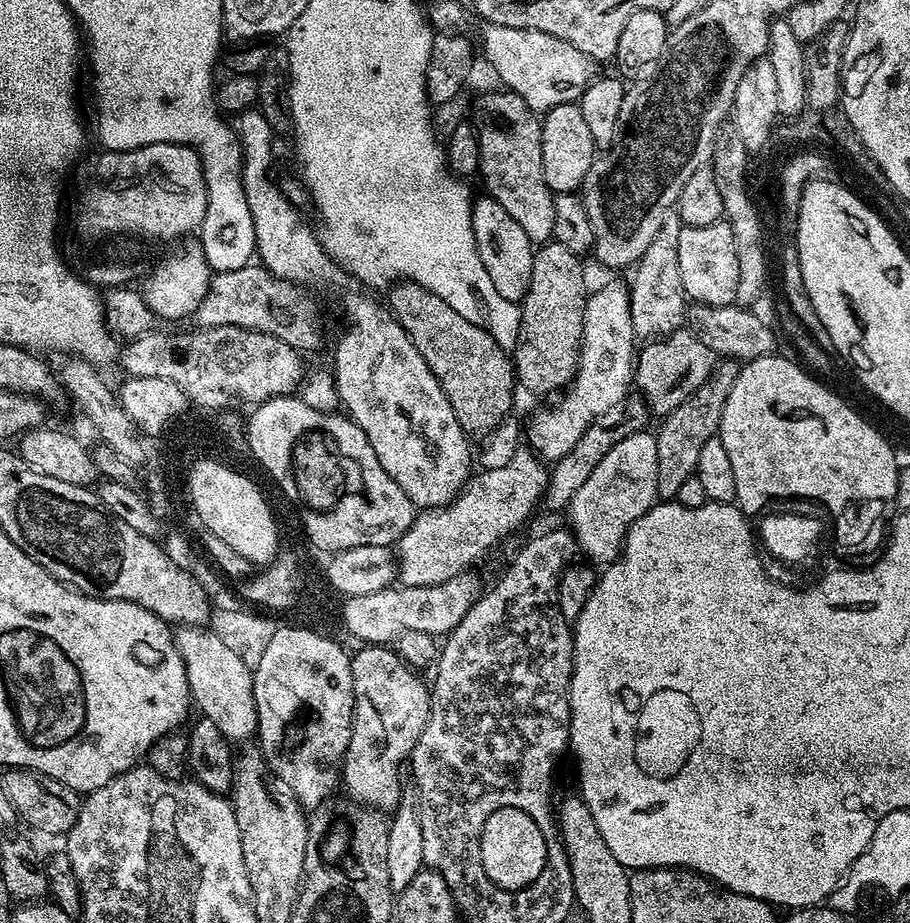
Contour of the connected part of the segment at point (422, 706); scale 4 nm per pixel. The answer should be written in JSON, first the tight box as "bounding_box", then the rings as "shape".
{"bounding_box":[341,645,431,812],"shape":[[[365,645],[362,650],[351,655],[353,678],[354,718],[348,748],[341,765],[341,781],[346,786],[347,795],[380,812],[392,812],[397,808],[404,789],[400,784],[400,764],[407,761],[417,744],[418,738],[429,720],[431,691],[429,685],[420,680],[421,676],[403,660],[398,652],[385,645]]]}

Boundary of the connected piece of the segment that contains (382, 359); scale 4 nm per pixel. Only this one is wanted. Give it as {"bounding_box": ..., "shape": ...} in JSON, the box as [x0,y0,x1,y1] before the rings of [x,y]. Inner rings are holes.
{"bounding_box":[330,291,474,509],"shape":[[[363,291],[348,292],[344,296],[344,316],[348,319],[348,333],[336,344],[336,357],[330,371],[336,378],[343,411],[370,438],[382,470],[402,486],[417,509],[440,508],[460,495],[470,479],[468,467],[474,456],[468,453],[469,437],[465,436],[438,378],[426,366],[426,358],[418,354],[414,342],[402,330],[395,316],[383,303],[371,300]]]}

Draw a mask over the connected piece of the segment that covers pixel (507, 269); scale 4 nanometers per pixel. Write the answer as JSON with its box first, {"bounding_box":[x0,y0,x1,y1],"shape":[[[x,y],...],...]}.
{"bounding_box":[472,194,534,301],"shape":[[[487,194],[481,196],[481,200],[479,197],[472,206],[472,229],[478,258],[482,258],[482,266],[486,266],[490,282],[494,282],[494,290],[498,290],[504,300],[523,301],[530,286],[534,245],[530,238],[526,238],[526,230],[522,230],[516,219],[502,207],[502,202]]]}

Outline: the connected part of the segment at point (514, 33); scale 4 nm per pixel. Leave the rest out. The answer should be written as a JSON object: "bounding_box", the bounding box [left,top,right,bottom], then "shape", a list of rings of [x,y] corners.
{"bounding_box":[480,23,597,114],"shape":[[[485,23],[483,27],[480,44],[484,47],[489,66],[504,83],[501,85],[507,91],[518,94],[534,113],[545,114],[564,103],[577,103],[580,95],[597,79],[597,61],[582,54],[582,50],[570,46],[570,42],[554,38],[554,34],[501,24]]]}

